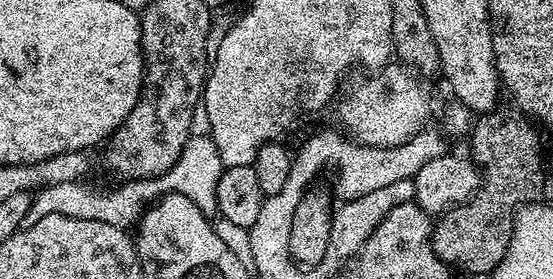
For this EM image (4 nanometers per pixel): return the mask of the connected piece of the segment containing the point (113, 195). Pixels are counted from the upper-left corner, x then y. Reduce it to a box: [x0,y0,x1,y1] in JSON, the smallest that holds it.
[22,171,176,230]

